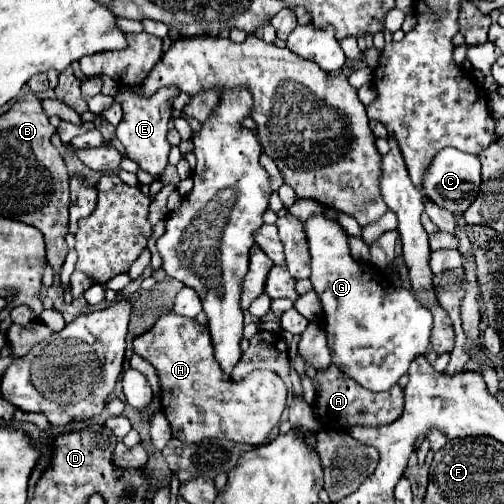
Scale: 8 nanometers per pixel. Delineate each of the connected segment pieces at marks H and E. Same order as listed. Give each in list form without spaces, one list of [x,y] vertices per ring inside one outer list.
[[[168,312],[148,332],[136,336],[132,344],[134,352],[156,368],[162,386],[162,412],[170,422],[172,436],[186,444],[198,444],[204,438],[226,438],[260,446],[286,408],[288,388],[274,372],[254,370],[240,382],[224,376],[214,358],[208,326],[194,318]]]
[[[120,88],[118,94],[114,96],[122,104],[122,110],[124,110],[122,122],[116,126],[116,136],[124,144],[126,156],[152,176],[162,176],[166,170],[166,164],[168,164],[170,144],[166,140],[166,132],[168,132],[168,122],[172,118],[172,104],[170,102],[178,94],[180,92],[176,88],[162,88],[152,98],[142,98],[136,92]]]

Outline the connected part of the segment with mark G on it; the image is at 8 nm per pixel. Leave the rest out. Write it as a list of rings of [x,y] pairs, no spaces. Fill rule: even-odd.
[[[316,214],[304,224],[312,254],[310,282],[324,310],[324,330],[332,364],[372,392],[392,388],[408,372],[410,362],[424,354],[432,328],[432,314],[406,288],[386,284],[380,274],[356,262],[348,252],[348,238],[338,222]]]

